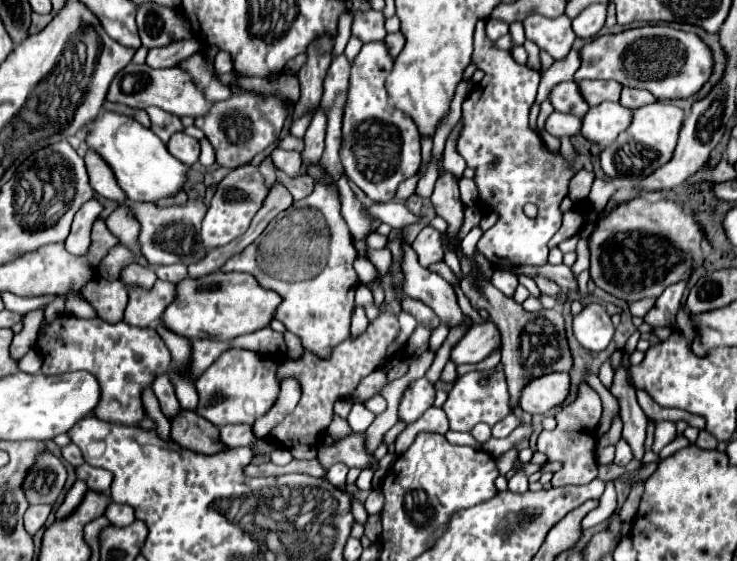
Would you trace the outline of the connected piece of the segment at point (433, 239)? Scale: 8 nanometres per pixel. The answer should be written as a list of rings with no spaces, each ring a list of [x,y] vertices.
[[[427,225],[418,234],[417,239],[411,243],[413,251],[417,253],[419,265],[429,267],[443,259],[443,241],[441,232]]]

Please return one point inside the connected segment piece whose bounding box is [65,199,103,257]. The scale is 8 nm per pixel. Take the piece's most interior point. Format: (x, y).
(78, 242)

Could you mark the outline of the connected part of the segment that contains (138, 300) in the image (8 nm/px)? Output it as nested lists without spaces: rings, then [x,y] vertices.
[[[157,279],[157,283],[151,289],[129,285],[127,293],[127,323],[149,327],[159,323],[161,309],[165,309],[165,305],[173,301],[173,283]]]

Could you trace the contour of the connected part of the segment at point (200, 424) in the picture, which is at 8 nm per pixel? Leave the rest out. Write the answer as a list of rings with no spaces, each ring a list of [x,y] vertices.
[[[183,411],[171,421],[171,439],[181,447],[203,455],[225,451],[225,445],[219,439],[219,429],[209,425],[203,417],[197,417],[195,411]]]

